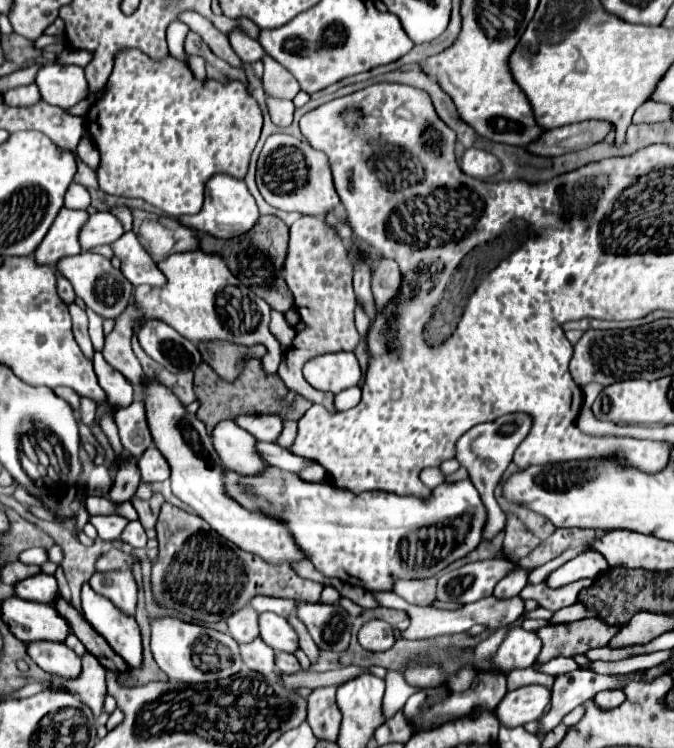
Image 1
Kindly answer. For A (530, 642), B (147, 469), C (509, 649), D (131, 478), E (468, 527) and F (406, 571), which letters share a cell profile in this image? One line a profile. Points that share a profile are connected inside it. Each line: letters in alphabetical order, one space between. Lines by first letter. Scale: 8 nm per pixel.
A C
B
D
E F

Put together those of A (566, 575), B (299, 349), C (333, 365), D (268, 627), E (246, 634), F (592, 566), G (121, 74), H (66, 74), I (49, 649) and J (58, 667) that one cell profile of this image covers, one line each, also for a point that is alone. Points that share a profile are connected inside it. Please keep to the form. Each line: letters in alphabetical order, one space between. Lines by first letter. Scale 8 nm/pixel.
A F
B
C
D
E
G
H
I J

